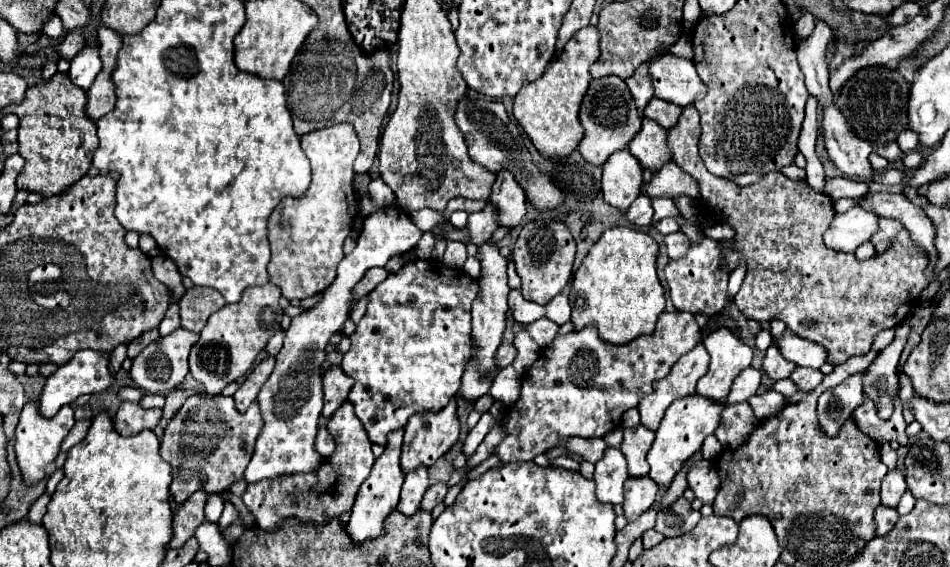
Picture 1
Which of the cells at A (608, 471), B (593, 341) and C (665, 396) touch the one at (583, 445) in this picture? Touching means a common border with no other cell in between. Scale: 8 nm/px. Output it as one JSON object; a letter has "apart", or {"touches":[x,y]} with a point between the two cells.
{"A":{"touches":[601,455]},"B":{"touches":[581,437]},"C":"apart"}

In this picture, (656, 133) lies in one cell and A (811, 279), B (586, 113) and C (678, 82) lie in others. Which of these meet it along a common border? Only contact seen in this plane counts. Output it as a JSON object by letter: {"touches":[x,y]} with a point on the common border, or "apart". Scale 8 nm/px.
{"A":{"touches":[667,145]},"B":{"touches":[636,134]},"C":"apart"}

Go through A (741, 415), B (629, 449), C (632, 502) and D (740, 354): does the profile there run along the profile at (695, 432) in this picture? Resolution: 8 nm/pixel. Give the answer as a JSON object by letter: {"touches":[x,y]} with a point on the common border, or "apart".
{"A":{"touches":[721,419]},"B":{"touches":[647,453]},"C":{"touches":[653,480]},"D":{"touches":[709,398]}}

